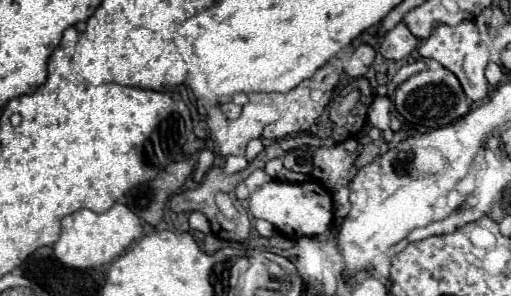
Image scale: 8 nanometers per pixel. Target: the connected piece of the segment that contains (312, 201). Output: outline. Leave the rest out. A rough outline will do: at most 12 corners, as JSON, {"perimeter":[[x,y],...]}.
{"perimeter":[[269,181],[255,219],[291,239],[323,235],[333,199],[313,181]]}

